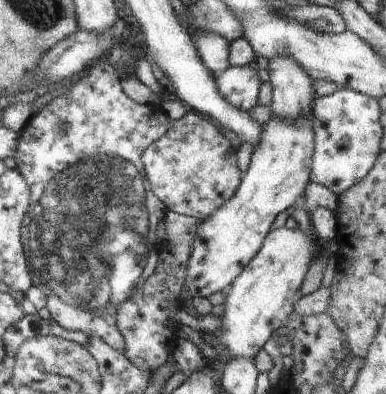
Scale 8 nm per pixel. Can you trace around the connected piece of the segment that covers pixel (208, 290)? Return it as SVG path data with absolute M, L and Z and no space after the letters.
M311 113L288 122L276 117L263 127L263 137L252 155L248 170L242 175L237 194L213 215L200 221L189 258L186 284L191 297L208 297L231 287L238 275L261 251L264 237L278 217L306 189L313 158L313 124Z

